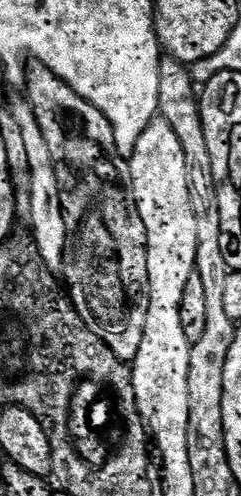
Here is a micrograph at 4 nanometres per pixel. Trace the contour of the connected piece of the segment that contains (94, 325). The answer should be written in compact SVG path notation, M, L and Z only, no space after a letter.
M38 64L26 67L25 97L37 116L37 124L41 124L41 132L45 132L45 144L49 144L49 153L53 155L61 183L61 212L65 212L67 233L67 251L61 271L65 289L89 332L93 332L93 336L101 336L101 340L113 348L113 356L130 364L135 361L145 336L145 316L149 312L149 260L145 224L131 197L127 179L129 170L124 155L115 146L113 124L105 120L96 106L73 92L65 80Z

